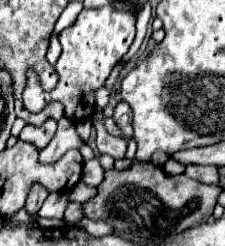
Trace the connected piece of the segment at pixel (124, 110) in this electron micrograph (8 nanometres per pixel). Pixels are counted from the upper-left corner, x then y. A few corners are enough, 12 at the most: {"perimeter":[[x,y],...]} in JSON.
{"perimeter":[[126,102],[116,104],[114,122],[126,140],[132,132],[132,112]]}

